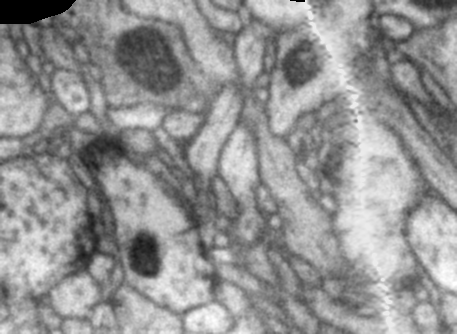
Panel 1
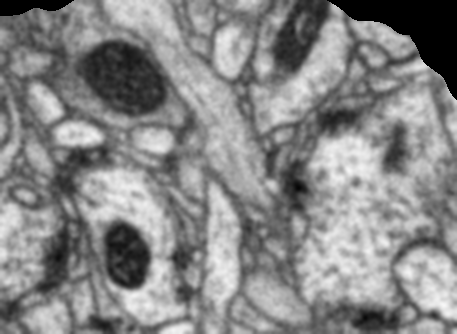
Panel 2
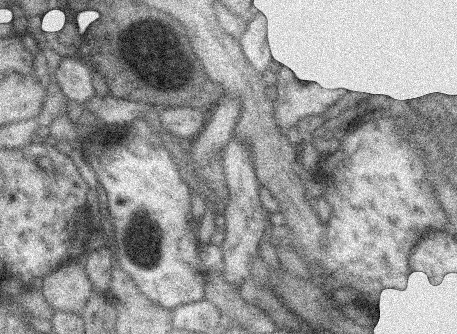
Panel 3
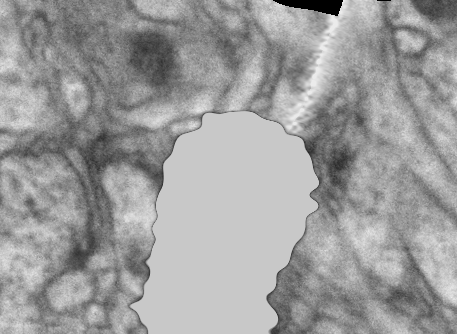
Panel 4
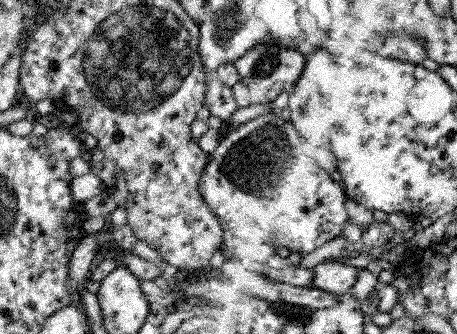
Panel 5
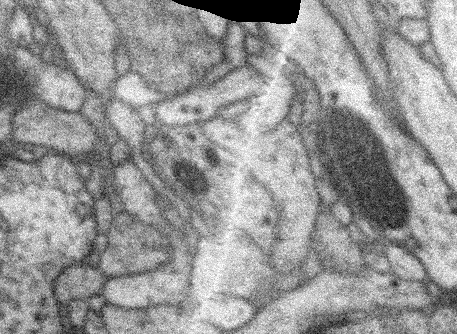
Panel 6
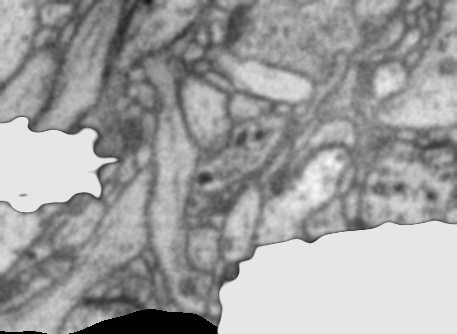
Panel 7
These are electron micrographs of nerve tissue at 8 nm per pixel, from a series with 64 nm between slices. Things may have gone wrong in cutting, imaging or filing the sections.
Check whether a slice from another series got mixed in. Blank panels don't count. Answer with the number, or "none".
5

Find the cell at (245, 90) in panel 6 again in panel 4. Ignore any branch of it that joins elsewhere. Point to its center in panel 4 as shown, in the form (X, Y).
(154, 116)

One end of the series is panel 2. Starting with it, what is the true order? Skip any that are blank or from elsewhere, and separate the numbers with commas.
2, 3, 1, 4, 7, 6

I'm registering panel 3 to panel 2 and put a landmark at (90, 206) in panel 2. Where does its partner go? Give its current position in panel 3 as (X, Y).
(112, 181)

